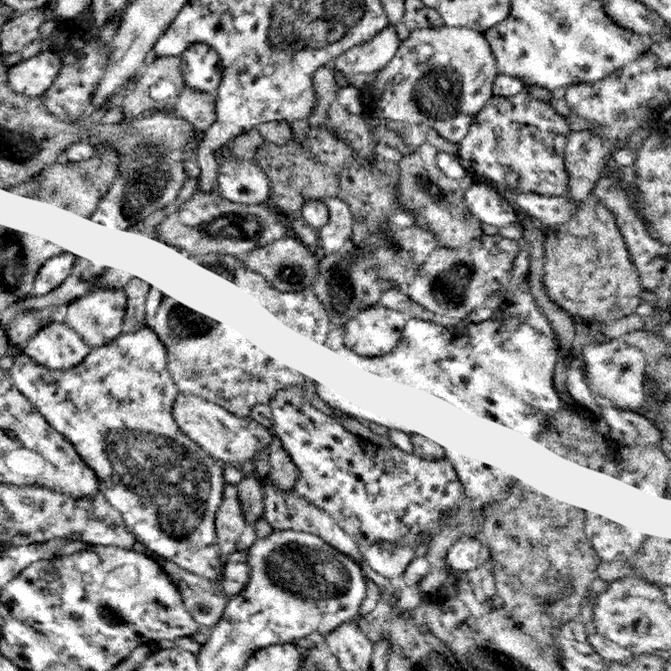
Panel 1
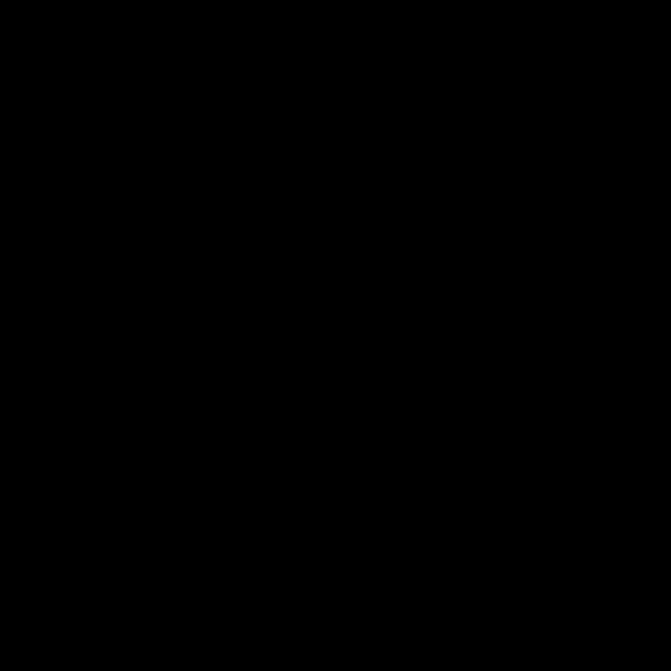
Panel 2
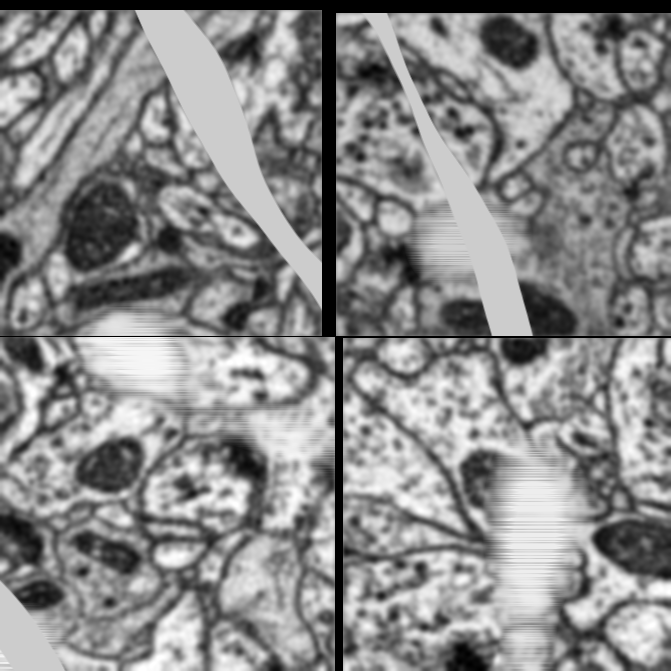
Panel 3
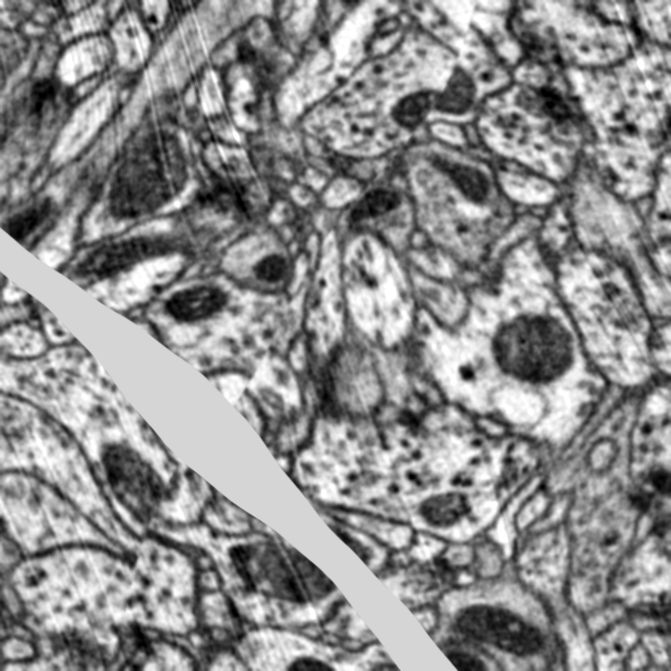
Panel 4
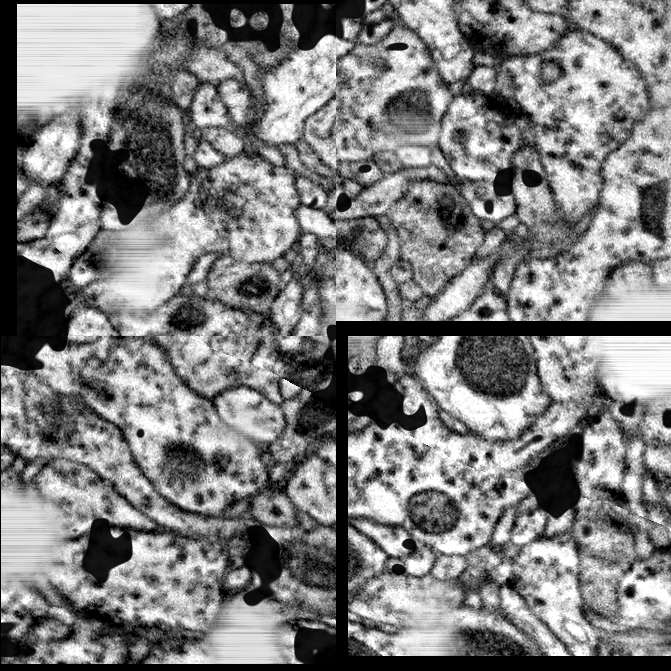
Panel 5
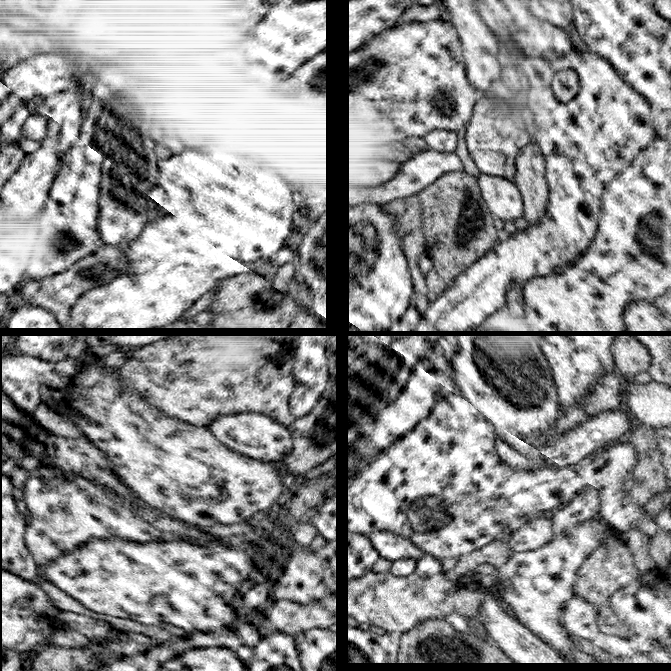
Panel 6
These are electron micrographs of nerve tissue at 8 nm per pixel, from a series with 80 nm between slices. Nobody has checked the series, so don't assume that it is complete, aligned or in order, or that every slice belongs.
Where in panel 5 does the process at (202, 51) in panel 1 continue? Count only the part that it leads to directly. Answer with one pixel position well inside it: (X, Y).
(206, 111)

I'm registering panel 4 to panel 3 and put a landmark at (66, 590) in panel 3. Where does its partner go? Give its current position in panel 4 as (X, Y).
(406, 197)

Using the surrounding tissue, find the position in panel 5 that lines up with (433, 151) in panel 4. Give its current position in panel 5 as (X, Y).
(404, 178)

